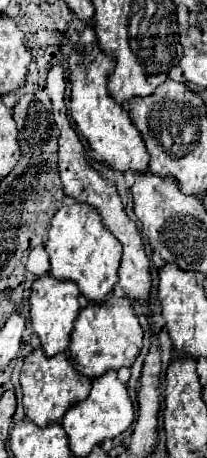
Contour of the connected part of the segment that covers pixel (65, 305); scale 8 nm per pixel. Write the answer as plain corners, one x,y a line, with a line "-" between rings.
52,275
38,277
32,283
32,289
30,289
30,323
32,323
32,327
40,339
40,345
48,357
52,357
52,355
56,355
68,347
72,323
80,311
78,295
80,295
80,291
78,291
78,285
74,281
60,281

